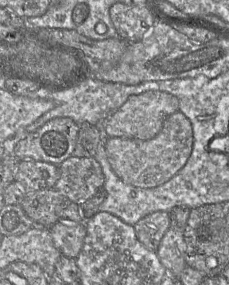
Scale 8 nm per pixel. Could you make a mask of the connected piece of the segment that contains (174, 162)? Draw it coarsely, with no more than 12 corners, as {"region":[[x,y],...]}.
{"region":[[167,117],[150,140],[109,137],[116,175],[139,188],[171,179],[193,148],[190,120]]}

